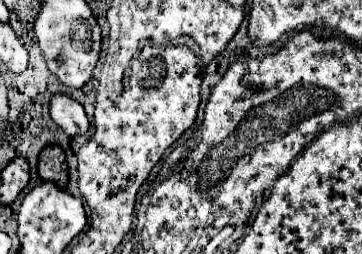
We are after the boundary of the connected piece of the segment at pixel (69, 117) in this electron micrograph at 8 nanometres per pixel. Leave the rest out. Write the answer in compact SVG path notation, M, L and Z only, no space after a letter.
M55 94L49 100L49 114L67 136L85 134L89 130L89 120L83 106L65 94Z

